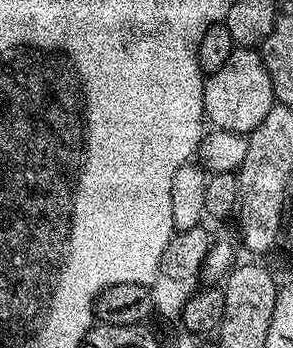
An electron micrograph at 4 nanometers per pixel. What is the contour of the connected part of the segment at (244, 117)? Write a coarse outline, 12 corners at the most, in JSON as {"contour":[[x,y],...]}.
{"contour":[[261,51],[204,80],[206,120],[249,134],[275,106]]}

